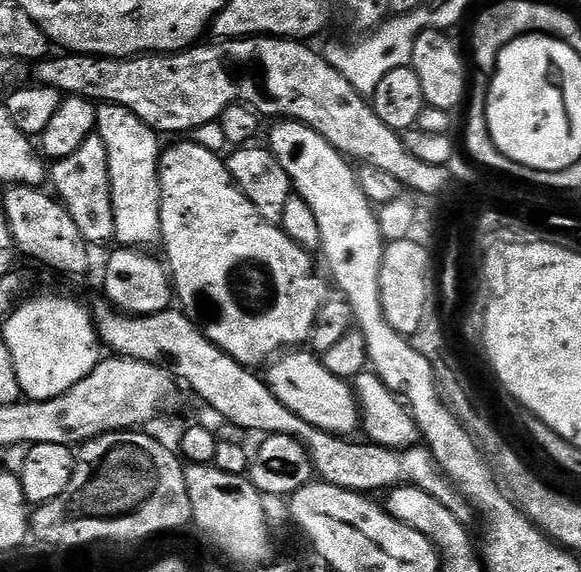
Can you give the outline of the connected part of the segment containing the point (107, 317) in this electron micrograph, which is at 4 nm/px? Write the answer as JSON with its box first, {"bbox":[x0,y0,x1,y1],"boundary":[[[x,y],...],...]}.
{"bbox":[92,299,472,523],"boundary":[[[99,299],[95,305],[92,305],[92,316],[94,319],[94,328],[98,330],[98,340],[103,346],[110,348],[109,352],[116,357],[131,357],[137,361],[144,363],[152,363],[160,365],[175,377],[183,386],[190,385],[190,389],[207,405],[210,409],[215,409],[222,417],[227,417],[232,424],[238,429],[251,429],[257,435],[288,435],[292,439],[296,439],[305,447],[310,456],[310,461],[314,465],[315,474],[325,484],[335,485],[341,489],[347,489],[353,493],[365,493],[374,495],[377,489],[389,491],[400,485],[414,485],[420,491],[424,491],[428,495],[432,495],[432,499],[436,499],[440,503],[444,503],[444,507],[448,507],[448,511],[452,511],[452,515],[456,515],[456,519],[460,519],[464,523],[469,522],[472,506],[449,479],[444,475],[444,471],[440,467],[440,463],[436,463],[436,459],[431,455],[429,449],[425,447],[408,448],[405,451],[397,451],[387,449],[381,445],[373,443],[363,443],[357,445],[354,439],[339,437],[332,433],[326,433],[322,429],[312,427],[312,423],[304,423],[304,419],[300,419],[300,415],[296,415],[292,411],[288,411],[288,407],[284,407],[284,403],[280,403],[280,399],[276,399],[276,395],[272,395],[270,386],[266,384],[261,376],[258,377],[253,368],[241,365],[236,359],[228,356],[223,349],[216,347],[206,336],[201,328],[197,329],[188,318],[182,313],[177,313],[177,308],[171,307],[165,309],[162,313],[144,317],[131,317],[128,313],[120,313],[109,301]]]}

